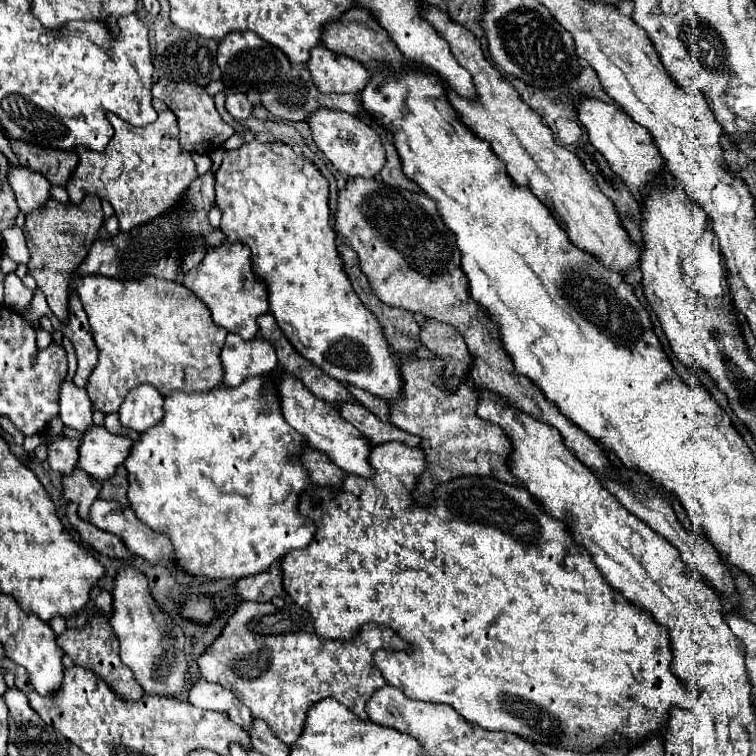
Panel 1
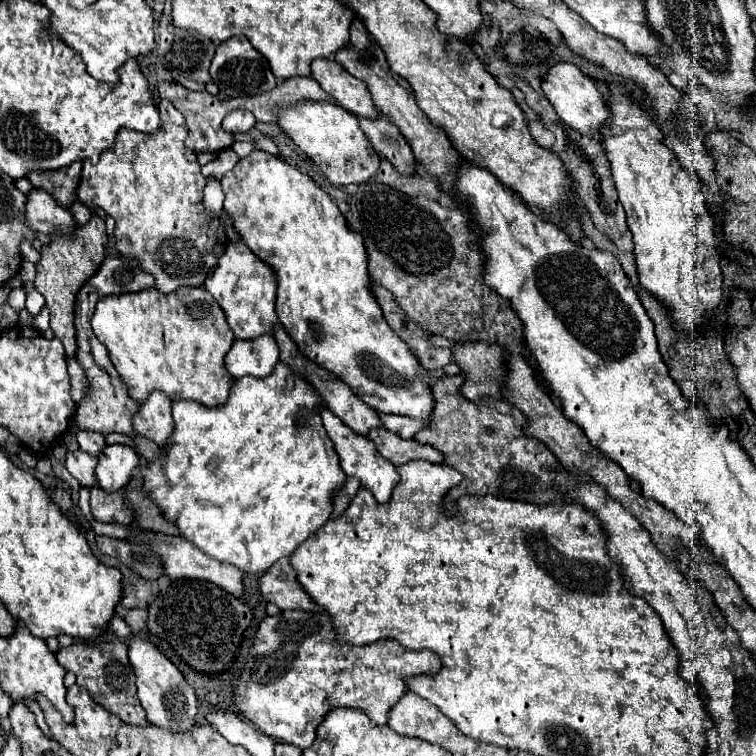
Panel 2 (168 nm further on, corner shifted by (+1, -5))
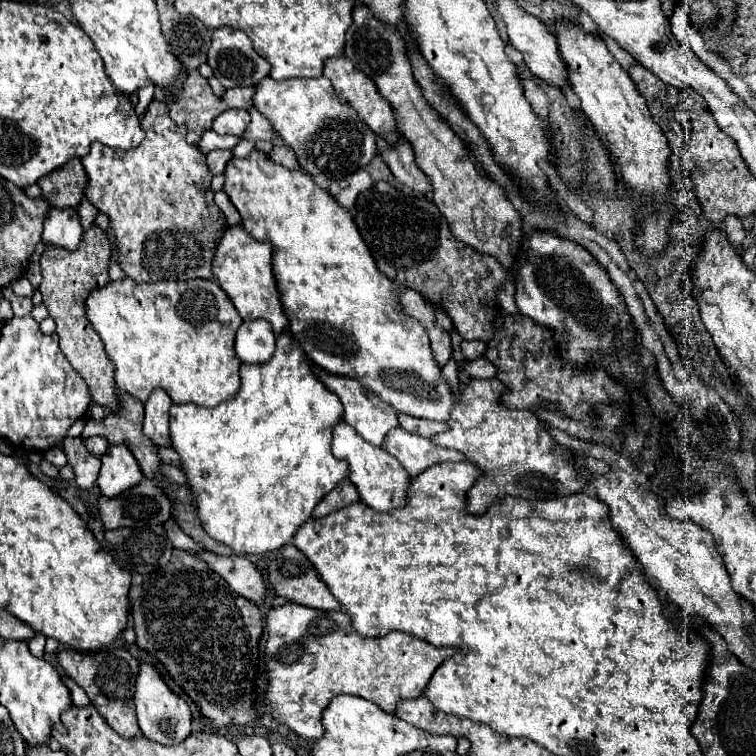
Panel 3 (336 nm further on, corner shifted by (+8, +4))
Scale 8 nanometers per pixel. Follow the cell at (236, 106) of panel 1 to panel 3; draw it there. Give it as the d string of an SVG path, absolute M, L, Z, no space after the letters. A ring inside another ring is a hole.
M227 109L213 119L213 131L219 135L241 135L249 121L251 119L245 109Z

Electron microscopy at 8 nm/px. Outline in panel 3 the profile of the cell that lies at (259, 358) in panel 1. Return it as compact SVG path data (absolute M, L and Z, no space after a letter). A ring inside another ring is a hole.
M255 319L237 329L235 353L241 363L267 363L275 351L275 335L271 323Z

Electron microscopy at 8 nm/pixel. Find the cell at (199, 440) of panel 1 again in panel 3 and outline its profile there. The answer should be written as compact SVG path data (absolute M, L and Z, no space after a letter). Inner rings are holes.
M279 335L277 339L277 349L273 353L273 357L267 361L267 363L261 363L261 365L241 365L239 369L239 377L241 377L241 387L237 391L237 395L229 401L223 401L219 403L217 407L213 409L205 409L205 407L197 407L197 405L173 405L169 415L171 415L171 443L173 443L173 449L179 453L181 457L181 471L187 475L187 481L189 481L189 489L191 489L191 495L193 499L197 501L197 517L201 521L201 527L203 531L213 537L215 541L227 545L229 549L233 549L237 555L263 555L267 551L275 551L283 545L287 545L293 537L293 531L299 529L301 523L305 523L315 505L339 483L339 479L347 477L349 473L349 465L345 461L339 461L333 457L331 453L331 431L333 431L333 425L341 421L341 415L343 415L343 407L341 407L341 401L339 397L335 397L333 391L329 391L315 375L313 371L309 369L309 361L305 357L305 353L301 351L301 347L297 343L291 341L289 335Z

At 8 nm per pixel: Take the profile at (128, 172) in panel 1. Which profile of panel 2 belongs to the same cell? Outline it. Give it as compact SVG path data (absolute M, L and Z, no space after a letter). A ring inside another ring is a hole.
M168 100L160 102L158 112L160 128L154 134L148 136L134 130L120 130L114 148L104 150L98 164L90 164L90 160L84 162L78 200L86 206L98 206L112 216L116 221L114 238L120 256L136 260L144 272L150 272L156 280L154 288L158 292L174 292L180 286L202 286L226 250L228 238L222 220L214 214L208 214L202 204L206 178L200 172L196 152L184 146L188 136L184 116Z

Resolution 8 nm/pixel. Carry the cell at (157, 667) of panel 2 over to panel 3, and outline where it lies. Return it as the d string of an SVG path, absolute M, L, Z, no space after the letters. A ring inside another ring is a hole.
M141 661L141 665L139 665L133 701L135 701L135 709L137 709L139 727L141 727L143 735L149 737L151 741L171 745L171 743L183 741L191 733L189 705L169 689L169 685L163 681L161 673L153 665L149 665L147 661Z

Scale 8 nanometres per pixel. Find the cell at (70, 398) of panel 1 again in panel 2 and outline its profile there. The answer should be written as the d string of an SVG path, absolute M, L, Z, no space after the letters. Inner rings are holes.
M76 422L72 424L70 432L76 434L80 450L84 450L84 452L88 452L92 456L98 456L102 452L102 448L106 448L106 442L104 442L102 434L96 434L96 432L90 432L90 430L78 430Z

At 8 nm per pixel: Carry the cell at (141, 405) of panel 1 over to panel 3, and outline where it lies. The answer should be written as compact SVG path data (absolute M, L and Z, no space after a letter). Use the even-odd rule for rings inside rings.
M155 389L145 403L143 435L159 447L171 447L169 441L169 407L171 399L163 389Z

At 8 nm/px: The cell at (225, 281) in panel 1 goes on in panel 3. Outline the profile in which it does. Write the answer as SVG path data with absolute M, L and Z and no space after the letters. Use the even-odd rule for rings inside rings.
M237 225L229 227L221 237L215 257L213 257L213 279L215 283L227 293L233 307L241 315L243 321L253 319L267 319L273 327L273 333L279 335L287 325L287 317L281 309L279 291L271 271L271 243L269 241L255 241L247 231Z

